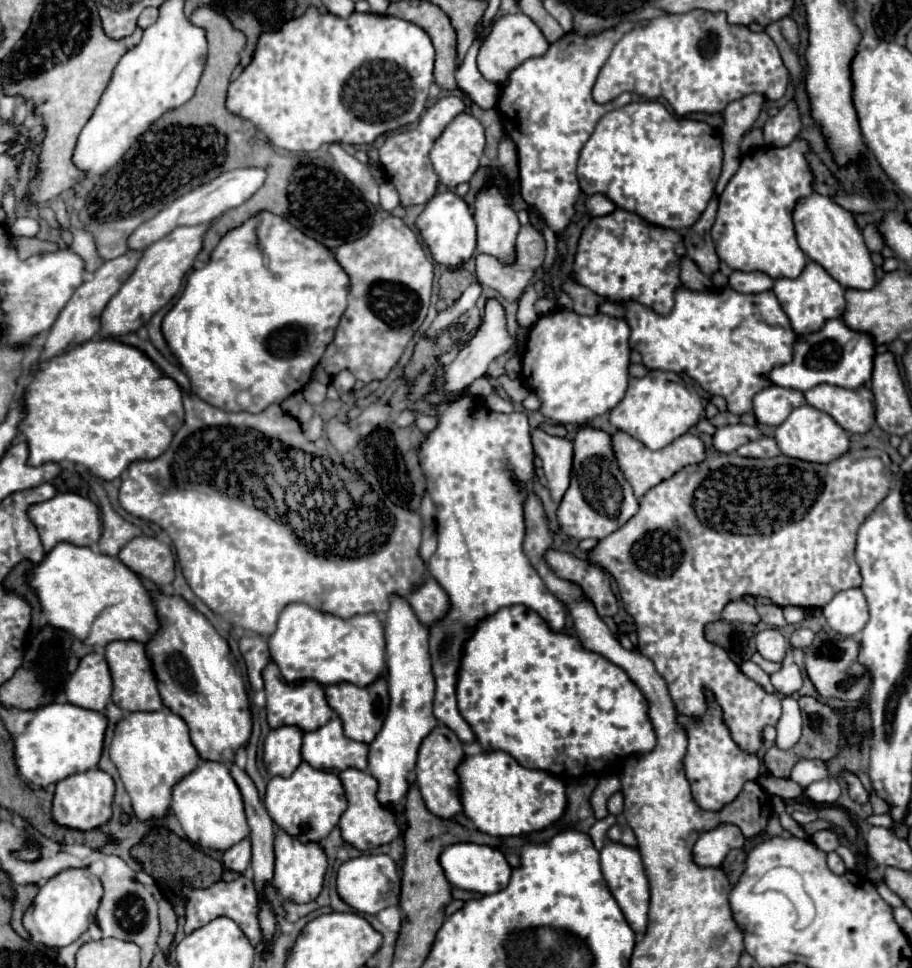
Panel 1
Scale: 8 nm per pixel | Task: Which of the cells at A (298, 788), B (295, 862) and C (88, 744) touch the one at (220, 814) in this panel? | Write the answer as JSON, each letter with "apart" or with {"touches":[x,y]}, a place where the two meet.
{"A":"apart","B":"apart","C":"apart"}

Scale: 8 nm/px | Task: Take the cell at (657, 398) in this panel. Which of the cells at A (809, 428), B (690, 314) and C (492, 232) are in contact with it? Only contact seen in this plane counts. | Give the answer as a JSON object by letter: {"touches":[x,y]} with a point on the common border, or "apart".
{"A":"apart","B":{"touches":[663,370]},"C":"apart"}

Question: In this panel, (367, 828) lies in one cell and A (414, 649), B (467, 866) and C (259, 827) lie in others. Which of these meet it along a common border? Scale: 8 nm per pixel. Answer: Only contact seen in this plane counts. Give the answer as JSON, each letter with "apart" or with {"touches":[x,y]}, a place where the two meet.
{"A":{"touches":[381,803]},"B":"apart","C":"apart"}

